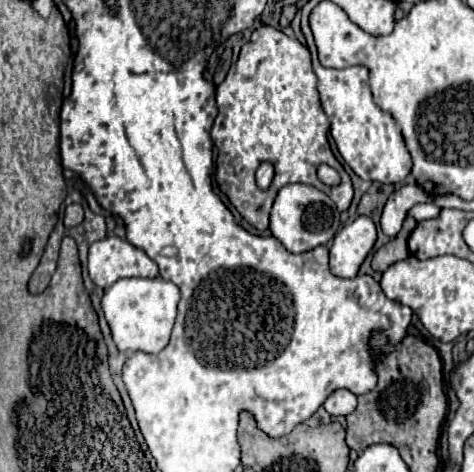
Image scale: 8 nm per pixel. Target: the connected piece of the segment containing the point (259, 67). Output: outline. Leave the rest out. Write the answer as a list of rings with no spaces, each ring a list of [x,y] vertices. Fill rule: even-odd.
[[[260,26],[252,32],[250,42],[242,46],[238,62],[230,66],[226,80],[216,88],[216,104],[218,116],[212,126],[212,142],[218,148],[216,182],[230,204],[256,230],[262,232],[268,228],[270,208],[278,190],[292,182],[316,186],[334,200],[340,212],[348,210],[352,182],[330,150],[330,122],[320,104],[318,78],[306,46],[272,26]],[[264,160],[276,168],[274,182],[268,190],[260,190],[254,180],[254,172]],[[320,164],[336,168],[342,182],[338,186],[322,184],[316,176]]]

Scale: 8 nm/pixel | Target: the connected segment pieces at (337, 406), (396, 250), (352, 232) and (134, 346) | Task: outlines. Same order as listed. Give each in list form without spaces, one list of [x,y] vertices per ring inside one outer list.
[[[340,388],[340,390],[334,390],[326,402],[324,402],[324,408],[326,412],[330,412],[332,416],[348,416],[354,408],[356,408],[356,396],[346,390],[346,388]]]
[[[406,218],[402,230],[398,232],[398,236],[394,240],[390,240],[388,244],[384,244],[372,258],[372,268],[376,272],[384,272],[388,266],[392,266],[394,262],[406,260],[408,258],[408,236],[414,230],[416,220],[414,218]]]
[[[358,216],[346,224],[330,248],[330,270],[338,278],[354,278],[376,242],[376,226],[370,216]]]
[[[122,278],[102,296],[102,310],[108,320],[112,340],[122,352],[160,352],[168,340],[176,320],[180,290],[164,278]]]

